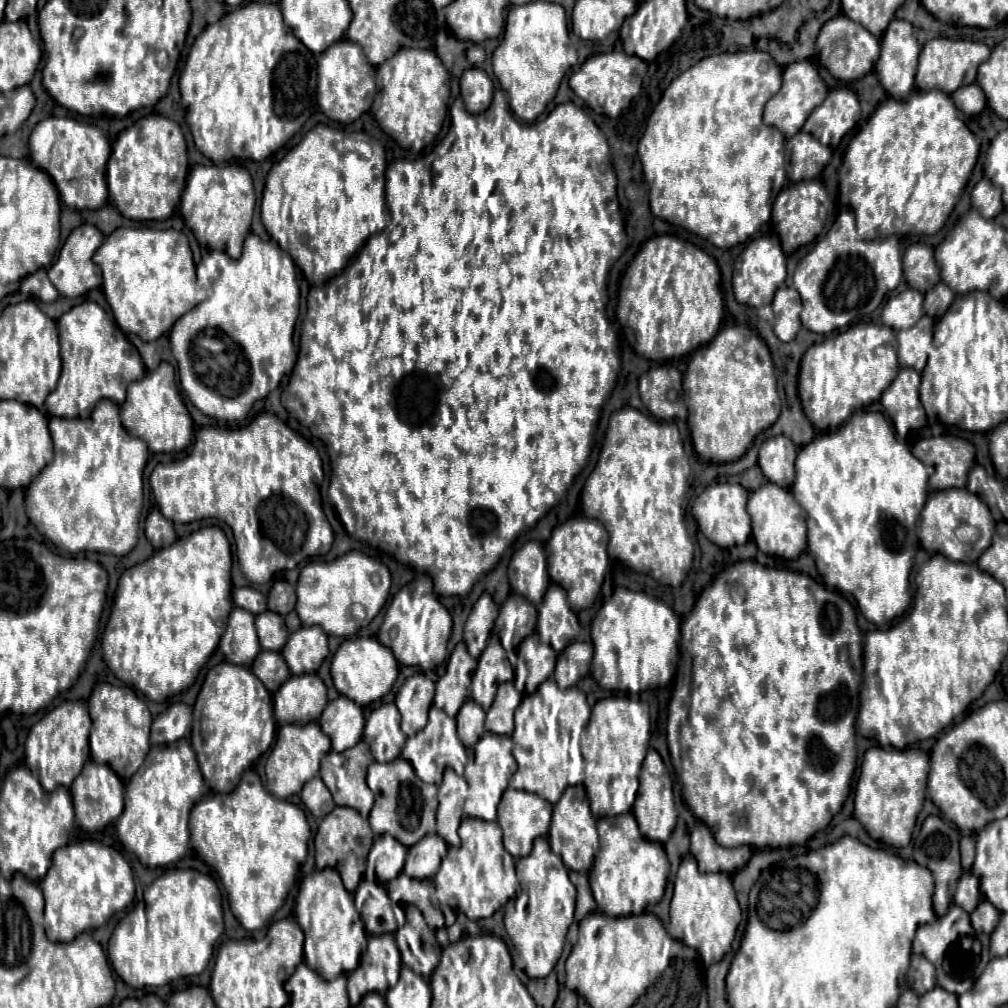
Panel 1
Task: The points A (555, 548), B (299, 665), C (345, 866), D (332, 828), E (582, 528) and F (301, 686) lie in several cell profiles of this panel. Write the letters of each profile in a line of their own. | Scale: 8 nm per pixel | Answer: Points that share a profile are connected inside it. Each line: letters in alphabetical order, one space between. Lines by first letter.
A E
B
C D
F

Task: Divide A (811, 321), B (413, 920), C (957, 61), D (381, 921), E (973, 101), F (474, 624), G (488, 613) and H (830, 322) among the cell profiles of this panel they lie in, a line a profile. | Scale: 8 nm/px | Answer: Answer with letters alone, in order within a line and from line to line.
A H
B
C
D
E
F G

